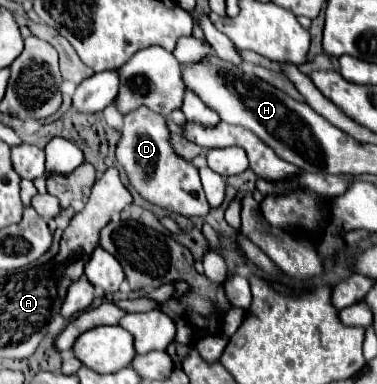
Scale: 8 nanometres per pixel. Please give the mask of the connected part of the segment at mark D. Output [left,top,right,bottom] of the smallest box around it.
[115,107,211,217]

